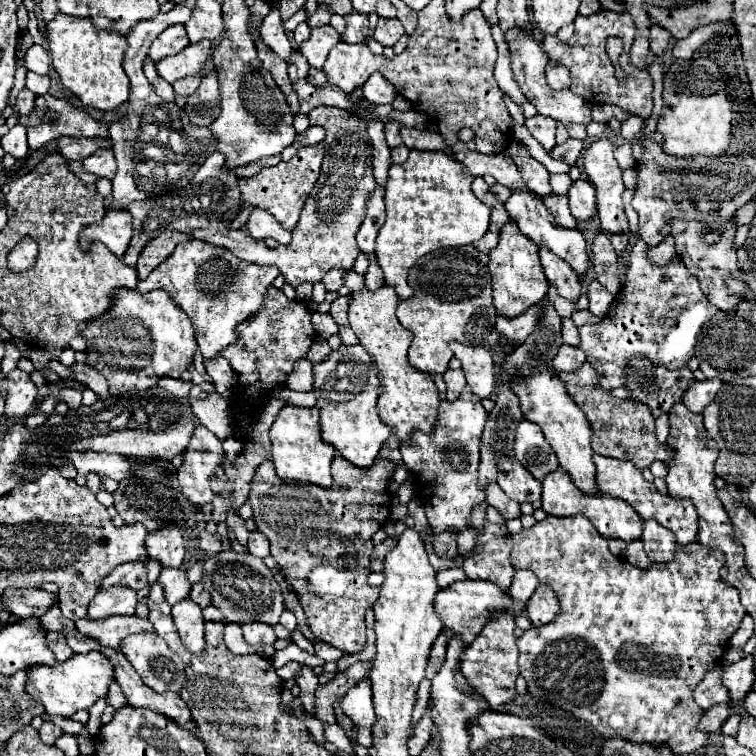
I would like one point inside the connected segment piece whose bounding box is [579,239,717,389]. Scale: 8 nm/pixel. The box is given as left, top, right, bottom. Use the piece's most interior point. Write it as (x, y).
(658, 314)

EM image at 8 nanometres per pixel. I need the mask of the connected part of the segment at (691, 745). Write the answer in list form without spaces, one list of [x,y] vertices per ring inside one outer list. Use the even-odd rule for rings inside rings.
[[[573,515],[573,517],[545,517],[543,521],[537,521],[531,529],[523,529],[521,533],[513,535],[513,551],[511,551],[511,561],[517,569],[531,569],[537,579],[545,585],[549,585],[559,601],[561,601],[561,615],[557,615],[555,621],[543,625],[543,627],[531,627],[529,631],[525,631],[519,639],[517,639],[517,647],[519,647],[519,667],[521,667],[521,675],[527,681],[527,689],[531,693],[531,697],[535,699],[547,699],[549,703],[565,709],[567,713],[589,721],[597,733],[601,733],[605,739],[611,739],[613,735],[621,735],[623,739],[631,741],[631,743],[649,743],[653,747],[661,747],[667,745],[675,755],[687,755],[693,753],[695,749],[703,747],[709,739],[707,733],[697,731],[697,721],[701,717],[701,709],[699,705],[693,701],[693,687],[703,679],[703,675],[711,669],[711,667],[719,667],[727,641],[729,637],[739,629],[743,617],[745,617],[745,607],[739,599],[739,591],[725,585],[719,577],[719,571],[723,567],[723,557],[719,555],[719,551],[707,551],[705,547],[701,547],[699,543],[693,543],[691,547],[679,547],[679,555],[675,555],[677,559],[671,563],[653,563],[651,569],[643,571],[639,567],[633,567],[631,563],[627,563],[623,557],[615,557],[609,549],[607,549],[607,539],[603,535],[599,535],[599,531],[583,517],[583,515]]]

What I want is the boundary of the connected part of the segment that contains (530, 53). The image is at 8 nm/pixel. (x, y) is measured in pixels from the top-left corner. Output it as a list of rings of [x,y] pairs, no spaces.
[[[511,27],[507,33],[505,33],[505,39],[507,39],[507,45],[509,45],[509,51],[511,51],[511,67],[513,67],[513,77],[517,81],[517,85],[521,87],[521,91],[525,93],[525,97],[537,107],[537,111],[541,115],[547,115],[547,117],[553,117],[555,121],[567,125],[567,123],[589,123],[591,121],[591,105],[581,99],[579,95],[573,95],[571,91],[551,91],[547,87],[547,81],[545,81],[545,67],[547,67],[547,53],[539,47],[539,43],[527,35],[525,29],[521,27]]]

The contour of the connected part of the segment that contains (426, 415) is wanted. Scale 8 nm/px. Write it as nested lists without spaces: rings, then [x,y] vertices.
[[[381,285],[375,291],[363,287],[361,291],[349,293],[349,325],[359,337],[359,343],[371,355],[373,365],[377,367],[377,377],[381,381],[381,393],[377,409],[381,421],[387,423],[399,439],[405,439],[411,431],[431,431],[435,425],[435,413],[439,409],[439,397],[433,383],[433,377],[421,371],[415,371],[407,361],[407,349],[413,341],[411,331],[403,329],[395,317],[399,295],[391,285]]]

